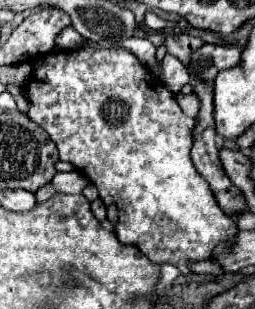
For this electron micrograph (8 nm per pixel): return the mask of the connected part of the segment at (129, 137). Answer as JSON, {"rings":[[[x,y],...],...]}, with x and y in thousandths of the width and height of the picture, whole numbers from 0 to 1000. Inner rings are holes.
{"rings":[[[329,149],[306,162],[235,162],[220,181],[188,181],[180,201],[165,214],[149,214],[149,246],[129,246],[129,259],[106,282],[98,320],[118,343],[110,375],[118,388],[133,388],[141,401],[157,401],[196,447],[212,453],[212,466],[227,472],[235,492],[235,518],[275,524],[298,537],[298,550],[314,550],[392,621],[392,641],[416,660],[424,680],[424,712],[447,731],[455,770],[478,790],[518,790],[541,796],[588,841],[620,848],[620,854],[675,854],[690,861],[722,893],[753,887],[745,854],[753,848],[784,848],[784,841],[816,841],[839,822],[839,803],[871,783],[902,783],[902,770],[918,770],[933,757],[925,718],[886,699],[871,686],[871,673],[855,667],[824,602],[808,595],[808,583],[792,583],[792,570],[769,557],[753,518],[745,518],[745,479],[753,479],[753,414],[769,408],[769,388],[729,375],[698,330],[690,330],[690,304],[667,298],[573,214],[557,220],[557,207],[541,201],[541,188],[494,162],[494,155],[361,155],[361,149]]]}

